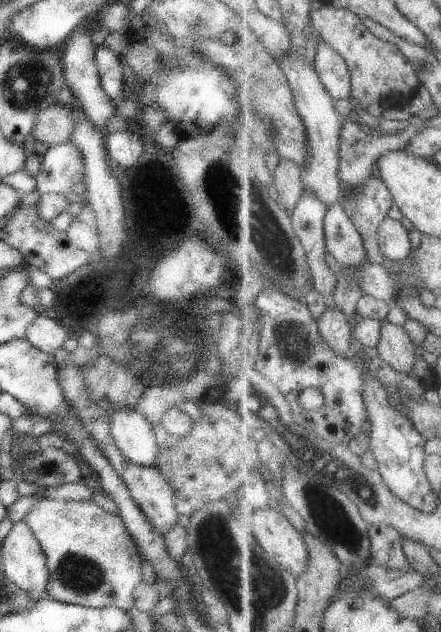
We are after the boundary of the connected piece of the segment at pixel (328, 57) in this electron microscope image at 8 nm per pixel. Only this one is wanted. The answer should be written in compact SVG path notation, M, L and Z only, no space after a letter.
M324 38L319 45L315 66L326 87L337 100L349 100L352 97L353 71L348 60Z

